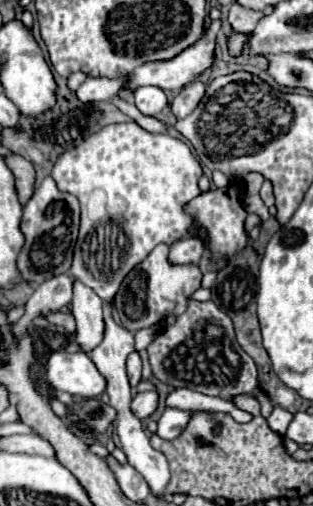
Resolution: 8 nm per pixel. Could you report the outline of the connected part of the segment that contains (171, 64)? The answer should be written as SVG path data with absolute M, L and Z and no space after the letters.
M221 20L211 22L211 27L205 31L205 35L179 53L175 59L169 61L153 61L137 67L127 77L127 89L139 89L141 85L153 85L163 91L179 91L185 83L189 83L195 75L211 67L213 63L213 49L215 40L221 27Z

